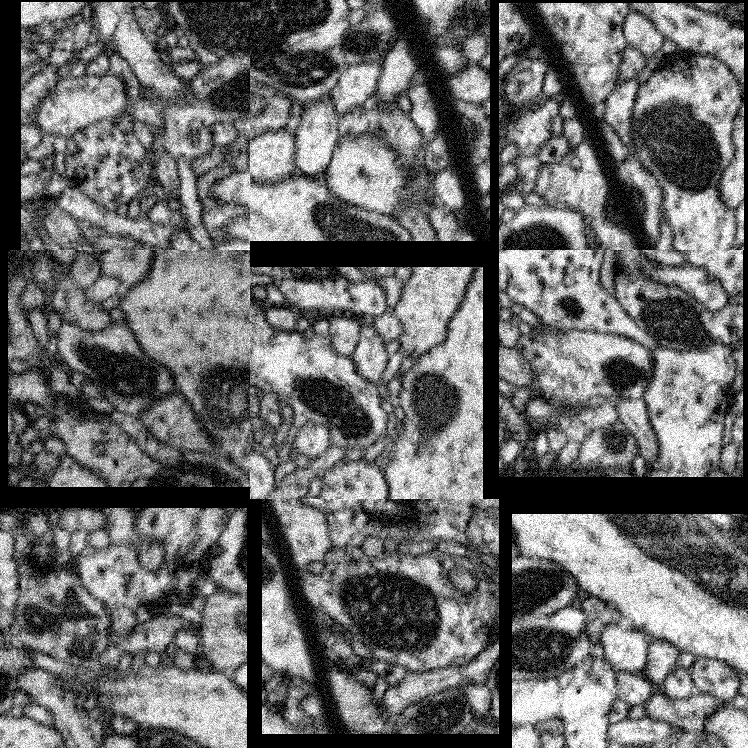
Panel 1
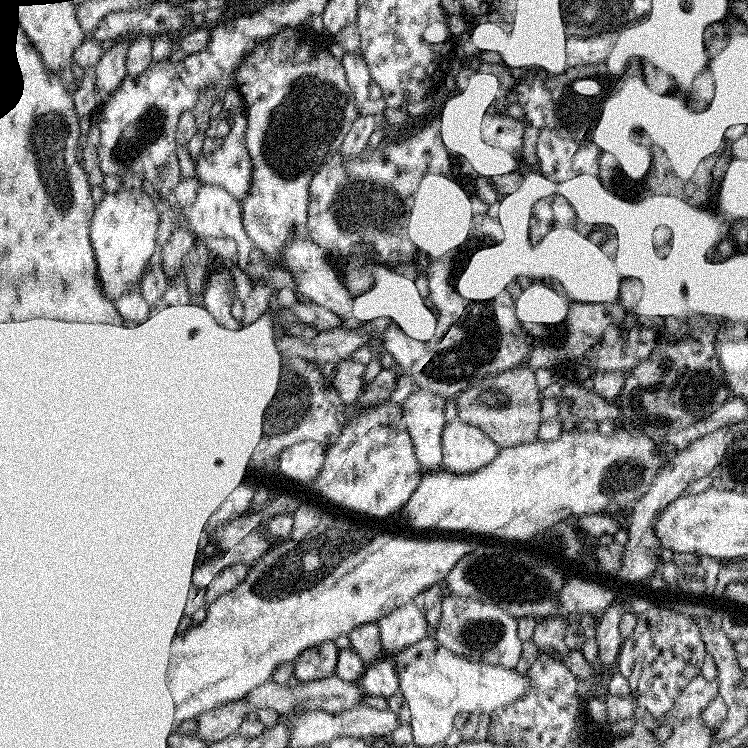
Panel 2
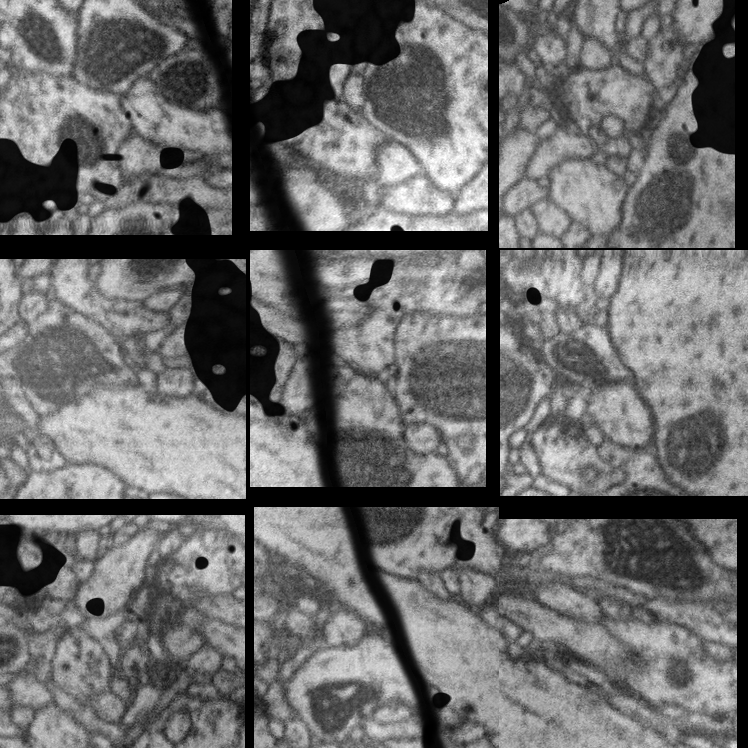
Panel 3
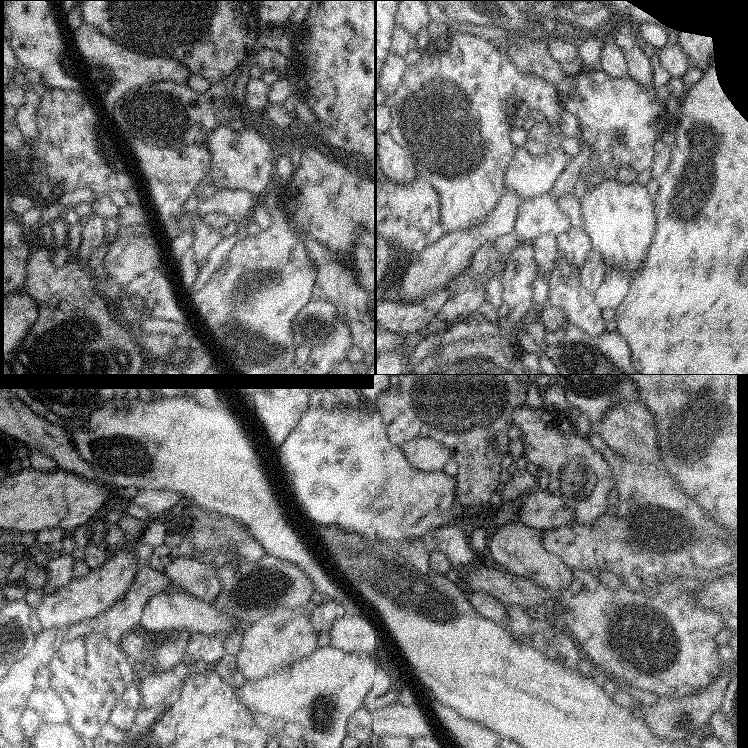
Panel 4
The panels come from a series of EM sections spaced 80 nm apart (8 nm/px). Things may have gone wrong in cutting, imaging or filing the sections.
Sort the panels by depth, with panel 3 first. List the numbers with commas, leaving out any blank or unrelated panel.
3, 4, 2, 1

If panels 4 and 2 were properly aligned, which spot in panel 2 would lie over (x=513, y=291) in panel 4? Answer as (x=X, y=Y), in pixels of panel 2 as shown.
(x=226, y=296)

